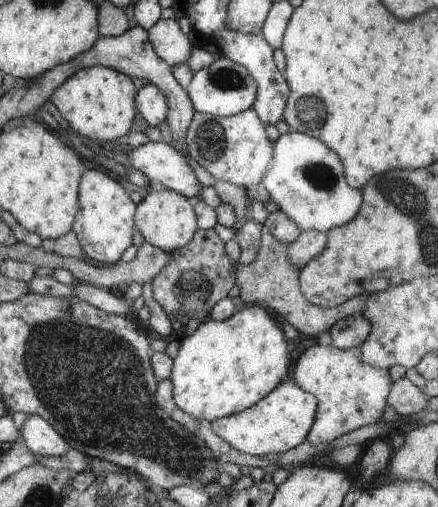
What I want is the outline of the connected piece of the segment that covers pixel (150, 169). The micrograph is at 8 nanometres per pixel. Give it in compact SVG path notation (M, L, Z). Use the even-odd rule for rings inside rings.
M154 141L135 147L128 153L132 168L148 176L153 187L177 190L188 198L198 198L202 183L188 165L185 156L167 143Z

